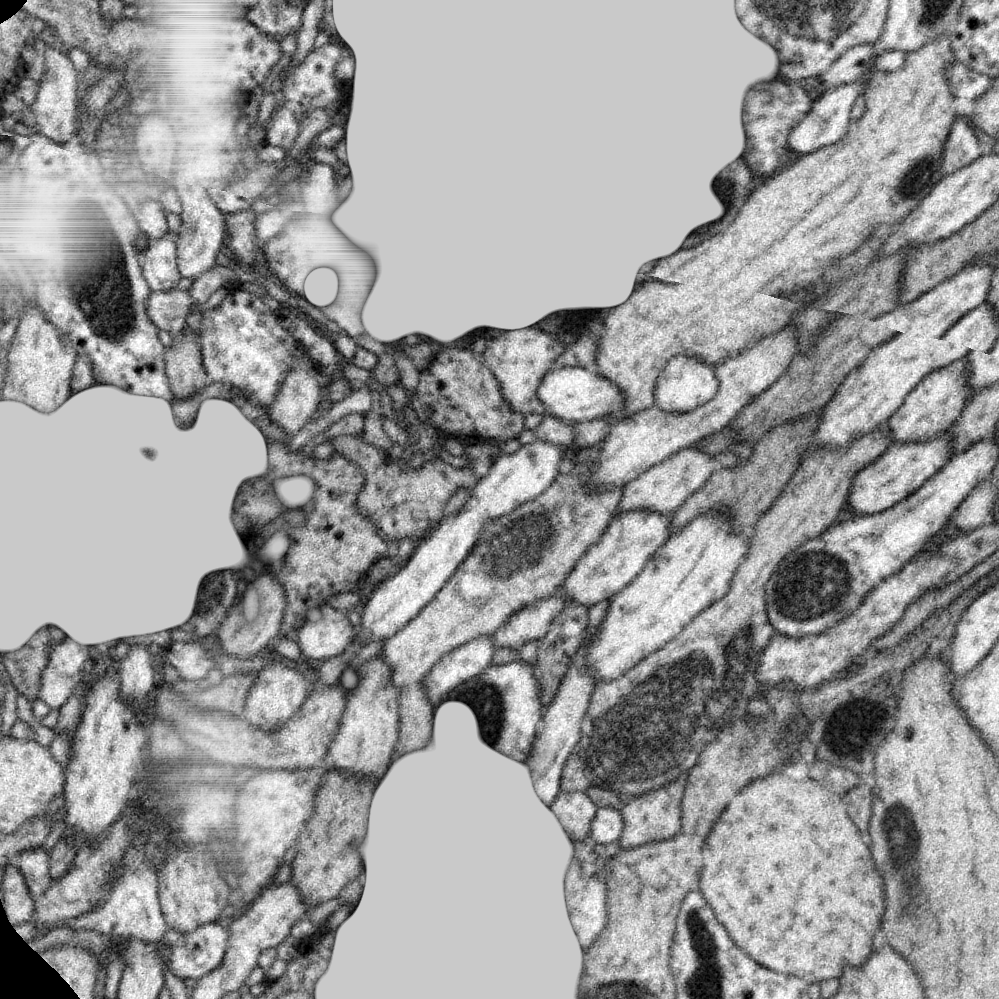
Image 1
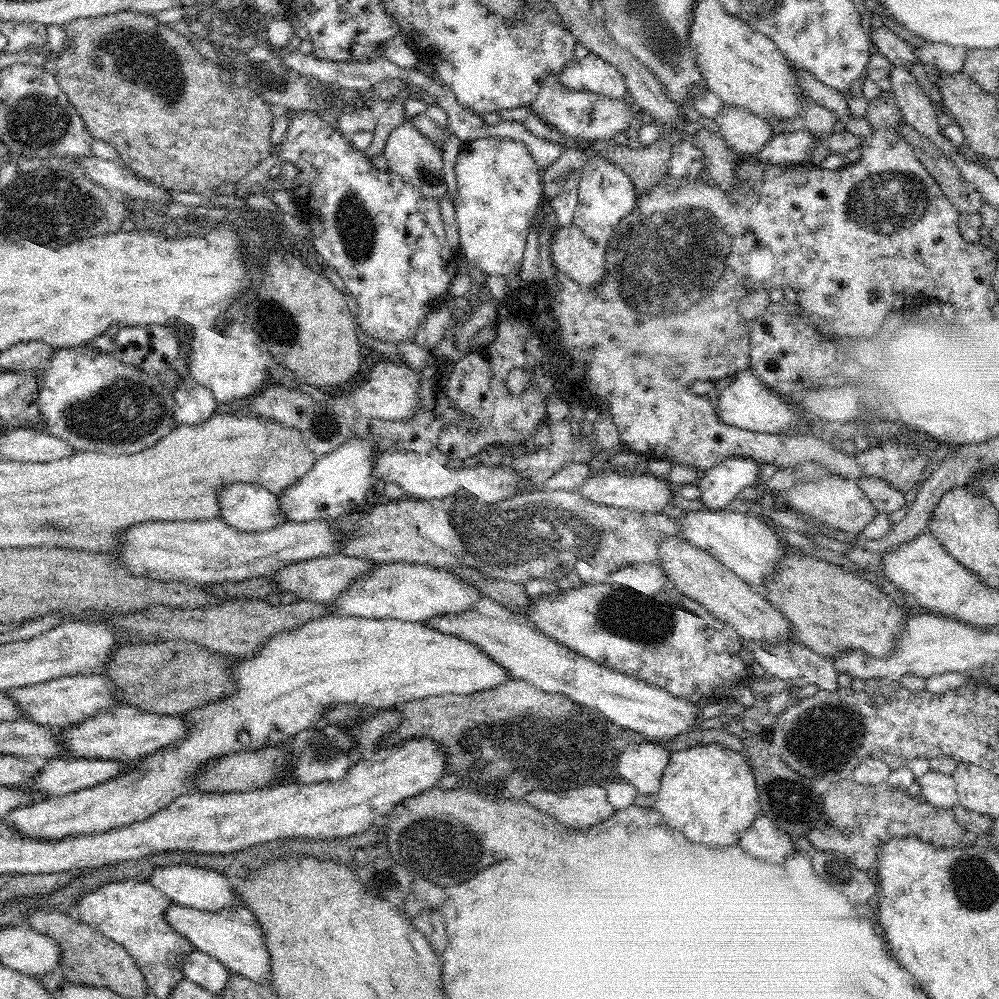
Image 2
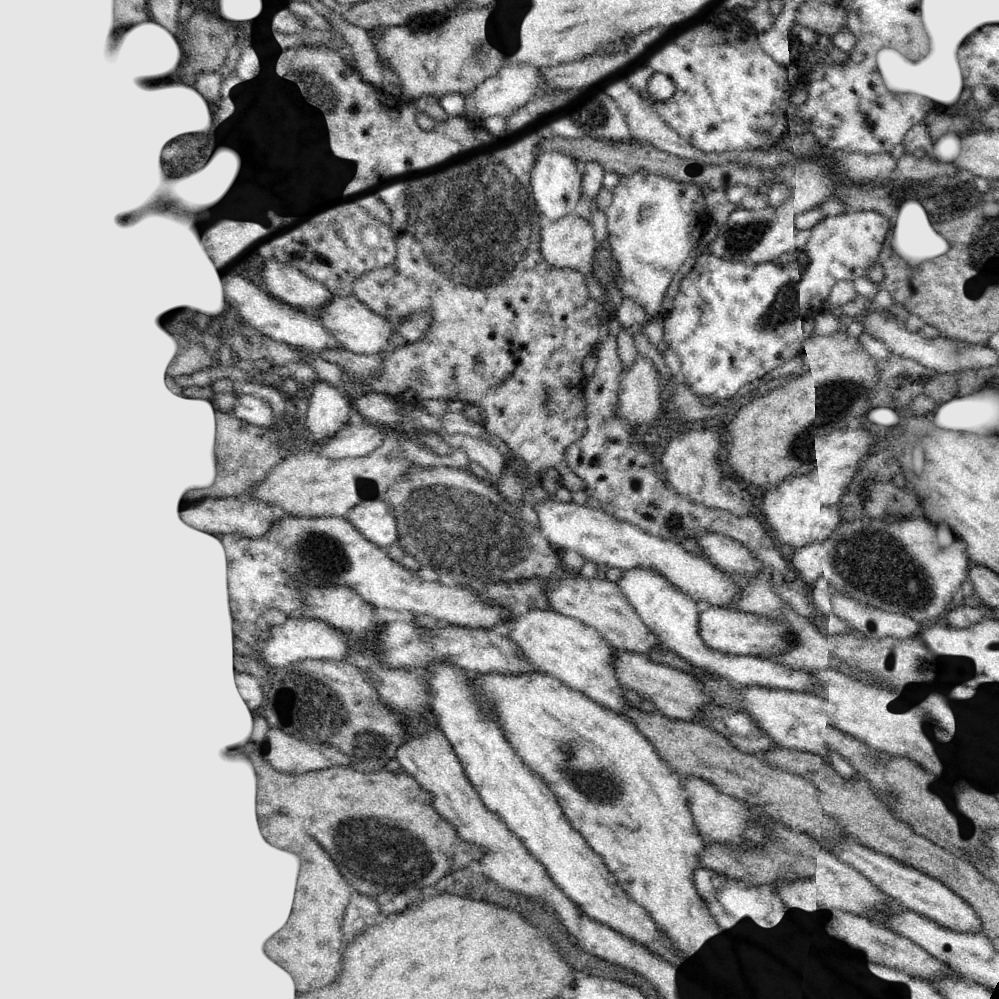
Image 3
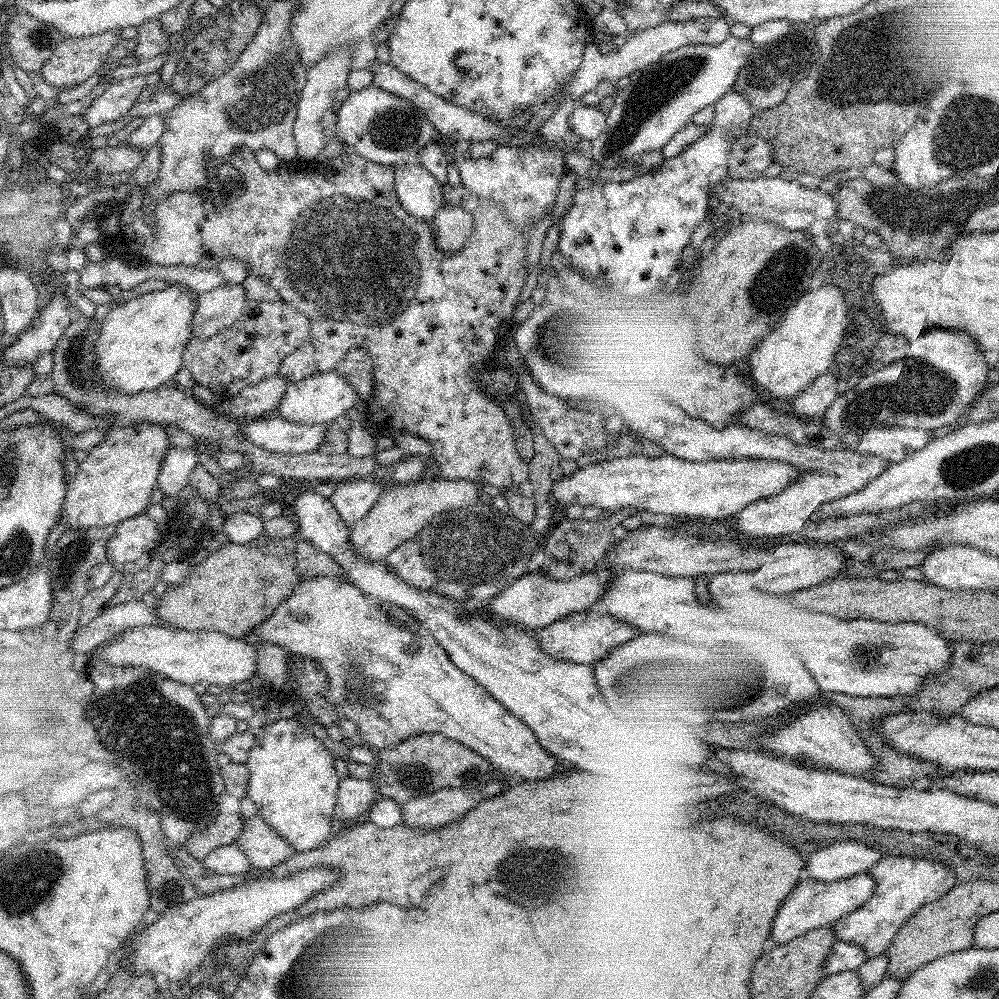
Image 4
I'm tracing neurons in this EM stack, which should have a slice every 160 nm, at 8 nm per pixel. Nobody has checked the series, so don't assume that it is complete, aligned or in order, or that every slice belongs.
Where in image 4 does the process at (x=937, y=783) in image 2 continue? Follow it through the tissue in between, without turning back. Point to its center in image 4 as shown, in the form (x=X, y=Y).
(x=69, y=792)

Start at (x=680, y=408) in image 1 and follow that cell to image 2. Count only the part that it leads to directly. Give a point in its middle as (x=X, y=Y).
(x=248, y=508)

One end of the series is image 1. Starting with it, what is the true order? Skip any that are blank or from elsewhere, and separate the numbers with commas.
1, 2, 3, 4

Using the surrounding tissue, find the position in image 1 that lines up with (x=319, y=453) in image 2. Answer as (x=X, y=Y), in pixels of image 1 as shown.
(x=611, y=363)

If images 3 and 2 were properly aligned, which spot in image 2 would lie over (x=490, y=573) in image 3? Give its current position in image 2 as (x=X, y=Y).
(x=462, y=550)

